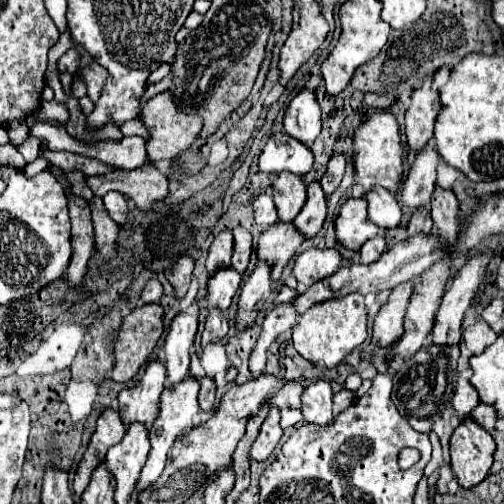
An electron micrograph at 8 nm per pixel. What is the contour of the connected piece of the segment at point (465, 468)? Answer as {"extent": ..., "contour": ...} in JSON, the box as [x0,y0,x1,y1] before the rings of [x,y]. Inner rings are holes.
{"extent":[450,415,496,489],"contour":[[[470,415],[460,419],[450,439],[450,457],[454,475],[464,489],[478,485],[482,477],[486,477],[492,465],[494,449],[496,443],[482,425],[470,421]]]}

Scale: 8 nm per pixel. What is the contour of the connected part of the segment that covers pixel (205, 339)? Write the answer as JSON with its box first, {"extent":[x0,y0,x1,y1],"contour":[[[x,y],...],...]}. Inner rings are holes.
{"extent":[202,309,228,347],"contour":[[[210,309],[208,317],[206,317],[206,327],[202,333],[202,347],[206,347],[208,343],[216,343],[222,341],[228,333],[228,319],[222,311],[218,309]]]}

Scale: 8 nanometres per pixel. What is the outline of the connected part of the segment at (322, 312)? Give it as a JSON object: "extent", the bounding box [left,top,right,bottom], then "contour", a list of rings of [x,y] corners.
{"extent":[292,293,366,369],"contour":[[[350,293],[342,299],[330,299],[324,303],[318,303],[314,307],[310,307],[304,315],[300,315],[298,325],[294,327],[294,335],[292,335],[292,343],[296,347],[296,351],[316,363],[322,361],[328,369],[336,367],[352,349],[356,349],[358,345],[364,343],[366,339],[366,305],[364,305],[364,295],[360,293]]]}

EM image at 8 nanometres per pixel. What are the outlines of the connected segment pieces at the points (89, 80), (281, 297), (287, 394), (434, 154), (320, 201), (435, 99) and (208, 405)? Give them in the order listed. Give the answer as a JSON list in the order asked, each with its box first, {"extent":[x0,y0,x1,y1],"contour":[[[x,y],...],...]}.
[{"extent":[80,63,108,101],"contour":[[[92,63],[92,65],[84,67],[84,69],[80,69],[80,77],[82,77],[82,79],[86,81],[86,85],[88,85],[88,97],[90,97],[92,101],[98,101],[98,95],[102,93],[104,83],[106,83],[106,77],[108,77],[106,69],[104,69],[102,65]]]},{"extent":[274,285,298,303],"contour":[[[282,285],[282,289],[280,289],[280,293],[276,295],[276,299],[274,299],[274,303],[292,303],[292,301],[296,301],[296,297],[298,297],[298,289],[290,289],[290,287],[286,287],[286,285]]]},{"extent":[272,381,304,409],"contour":[[[288,381],[272,399],[272,405],[278,409],[300,409],[302,407],[304,387],[296,381]]]},{"extent":[402,145,442,209],"contour":[[[426,145],[416,155],[416,161],[410,167],[408,179],[404,181],[404,189],[402,189],[404,205],[408,205],[410,209],[416,209],[430,203],[430,197],[436,185],[436,169],[438,169],[440,159],[442,159],[440,153],[432,145]]]},{"extent":[294,183,326,239],"contour":[[[310,183],[308,185],[308,199],[298,217],[294,219],[294,227],[298,233],[302,233],[304,239],[312,239],[320,233],[322,223],[326,219],[326,195],[320,187],[320,183]]]},{"extent":[404,75,440,151],"contour":[[[428,75],[422,81],[422,87],[412,93],[412,103],[406,111],[404,131],[408,137],[408,147],[412,151],[420,151],[434,133],[434,123],[440,113],[440,93],[432,89],[434,77]]]},{"extent":[198,377,216,411],"contour":[[[204,377],[200,381],[200,395],[198,395],[198,401],[200,401],[200,409],[202,411],[214,411],[214,403],[216,403],[216,385],[210,377]]]}]

